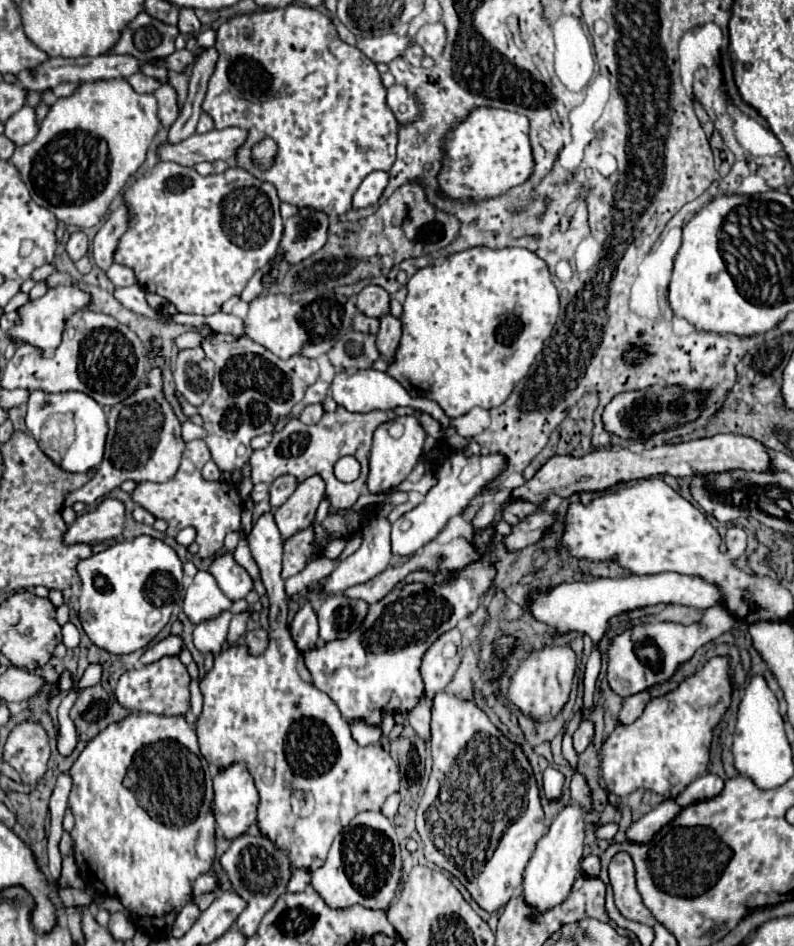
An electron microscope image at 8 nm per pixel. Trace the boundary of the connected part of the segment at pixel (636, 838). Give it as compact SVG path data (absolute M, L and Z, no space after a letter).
M665 800L655 810L645 814L639 822L633 822L627 830L627 838L631 842L649 842L649 838L653 838L653 834L657 834L657 830L661 830L661 826L665 826L665 822L669 822L669 818L675 818L679 812L681 806L675 804L675 800Z

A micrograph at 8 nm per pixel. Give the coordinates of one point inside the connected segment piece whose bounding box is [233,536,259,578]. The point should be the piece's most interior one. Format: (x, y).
(242, 556)

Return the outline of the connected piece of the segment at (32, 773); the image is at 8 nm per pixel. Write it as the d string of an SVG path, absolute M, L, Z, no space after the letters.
M37 720L15 724L3 746L3 760L11 764L19 772L23 784L29 786L37 786L45 776L49 756L49 736Z

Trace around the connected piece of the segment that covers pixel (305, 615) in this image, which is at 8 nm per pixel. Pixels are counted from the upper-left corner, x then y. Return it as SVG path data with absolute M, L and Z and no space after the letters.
M305 604L295 614L295 618L291 622L291 634L293 634L293 640L301 654L305 654L305 650L313 650L313 646L317 646L319 626L317 626L317 614L313 612L311 604Z

